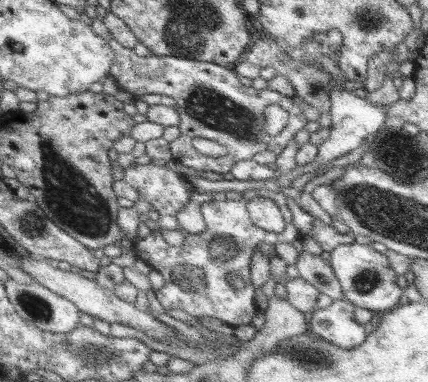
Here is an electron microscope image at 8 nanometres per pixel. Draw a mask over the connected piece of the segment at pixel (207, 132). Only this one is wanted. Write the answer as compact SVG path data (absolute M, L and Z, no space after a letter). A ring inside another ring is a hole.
M112 43L114 61L108 74L114 78L118 88L141 97L144 94L164 94L176 102L175 110L180 114L180 136L170 142L172 160L182 166L203 172L217 172L219 175L230 172L237 161L252 159L264 151L273 152L276 157L284 154L288 142L304 129L307 124L301 103L294 97L282 95L271 88L257 90L240 83L238 75L231 67L213 62L193 61L187 58L167 56L140 56L133 49L126 49L118 43ZM276 104L289 113L289 120L281 137L270 136L264 132L264 111L267 106ZM194 138L206 138L224 145L228 154L214 159L203 156L192 146Z

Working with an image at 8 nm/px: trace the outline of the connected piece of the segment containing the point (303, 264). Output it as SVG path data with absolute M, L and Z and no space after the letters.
M300 252L295 266L300 278L317 288L319 292L330 296L333 301L343 298L339 280L334 276L329 262L322 260L321 256Z

